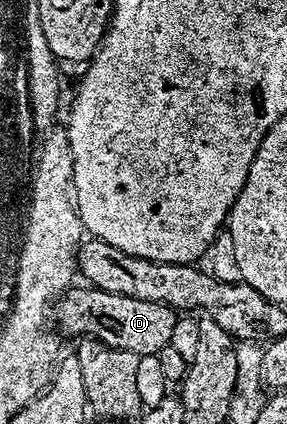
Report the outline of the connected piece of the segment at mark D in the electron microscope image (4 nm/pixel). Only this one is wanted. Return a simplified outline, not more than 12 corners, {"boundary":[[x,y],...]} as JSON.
{"boundary":[[69,288],[61,335],[160,354],[178,314],[154,300]]}

